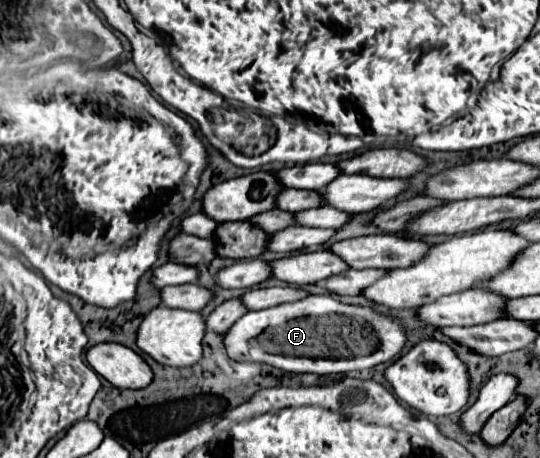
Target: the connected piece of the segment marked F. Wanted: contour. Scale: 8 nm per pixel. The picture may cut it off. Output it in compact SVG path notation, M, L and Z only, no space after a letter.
M307 296L303 300L285 302L273 308L243 314L231 330L223 334L227 354L239 362L259 362L279 368L289 374L345 374L355 370L373 368L381 362L391 362L405 344L405 332L395 318L377 314L365 306L349 306L333 300L331 296Z

